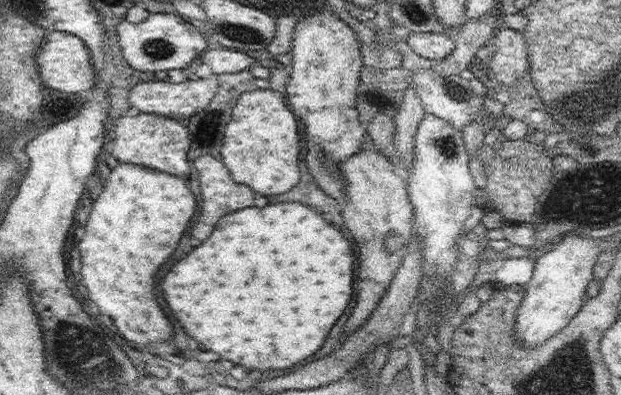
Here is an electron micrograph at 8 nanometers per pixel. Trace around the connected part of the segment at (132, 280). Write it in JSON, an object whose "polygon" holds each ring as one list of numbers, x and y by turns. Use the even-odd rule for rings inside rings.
{"polygon":[[129,162,111,164,105,178,107,186,103,186,105,190,101,196,94,196,95,202,87,220,85,236,77,244,81,254,81,282,87,288,89,300,97,304,101,314,107,314,113,320,126,342,145,345,149,342,169,342,173,336,173,326,155,300,153,278,159,266,165,264,177,248,179,238,195,212,195,198,187,188,189,185,178,176]]}

